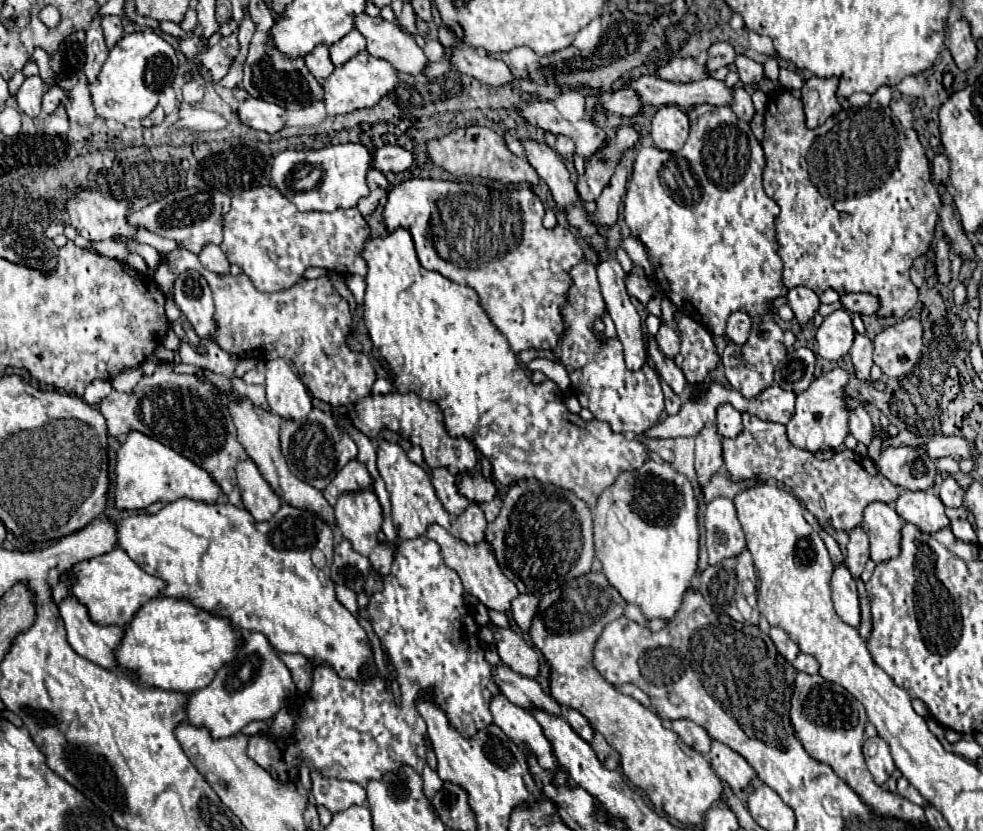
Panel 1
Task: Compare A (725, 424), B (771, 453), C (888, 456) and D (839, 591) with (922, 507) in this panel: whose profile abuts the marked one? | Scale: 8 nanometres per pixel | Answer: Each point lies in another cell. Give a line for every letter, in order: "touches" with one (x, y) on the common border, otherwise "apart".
A: apart
B: touches (898, 497)
C: touches (916, 490)
D: apart

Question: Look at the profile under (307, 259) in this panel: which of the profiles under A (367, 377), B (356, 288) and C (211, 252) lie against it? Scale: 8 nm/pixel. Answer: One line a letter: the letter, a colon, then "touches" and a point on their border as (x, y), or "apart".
A: touches (267, 291)
B: touches (355, 274)
C: touches (225, 254)

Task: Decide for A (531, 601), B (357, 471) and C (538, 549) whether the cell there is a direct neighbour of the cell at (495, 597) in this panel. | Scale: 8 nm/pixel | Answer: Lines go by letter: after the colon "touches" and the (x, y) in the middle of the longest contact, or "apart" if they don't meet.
A: touches (511, 604)
B: apart
C: touches (500, 567)

